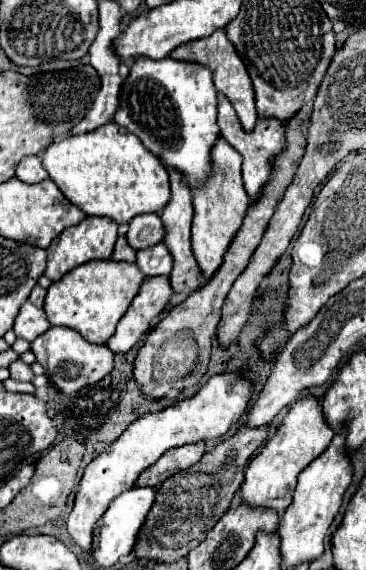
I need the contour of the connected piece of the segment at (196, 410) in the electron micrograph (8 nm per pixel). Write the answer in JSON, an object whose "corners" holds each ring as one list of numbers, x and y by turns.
{"corners":[[225,371,213,375,193,397,165,407,159,413,145,413,137,421,133,421,117,441,113,441,99,457,95,457,87,465,79,483,75,507,69,515,69,535,73,537,73,541,89,553,93,547,93,531,99,517,103,517,109,503,117,495,129,491,135,485,141,471,151,467,169,449,197,443,201,439,219,439,227,435,229,429,247,413,251,395,253,381,249,377,245,377,243,373]]}

